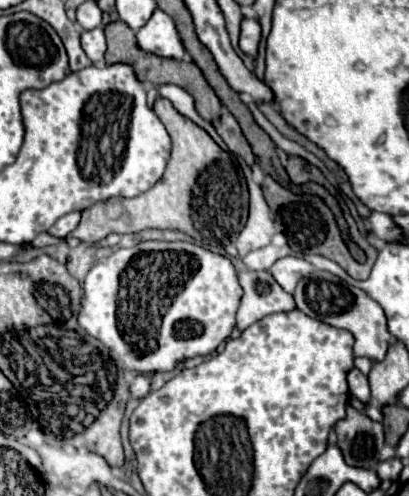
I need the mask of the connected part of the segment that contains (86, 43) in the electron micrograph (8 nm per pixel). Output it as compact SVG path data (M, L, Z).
M93 28L93 30L83 30L81 32L81 46L83 52L89 56L89 60L93 64L103 62L103 54L105 54L105 36L103 36L103 28Z

